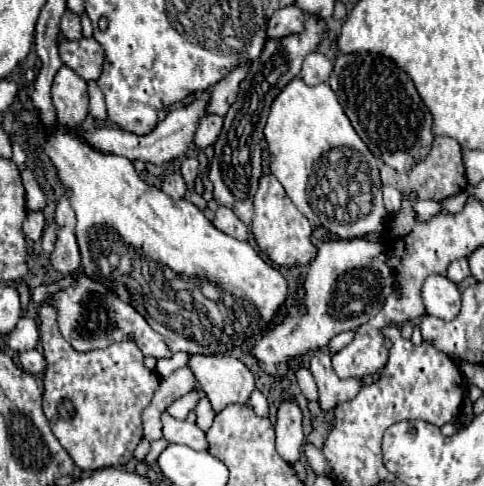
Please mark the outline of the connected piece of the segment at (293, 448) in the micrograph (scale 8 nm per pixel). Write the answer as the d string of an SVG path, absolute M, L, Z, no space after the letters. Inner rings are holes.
M291 397L285 399L283 405L279 407L275 433L277 433L277 453L289 465L293 465L301 457L305 435L301 429L301 409Z

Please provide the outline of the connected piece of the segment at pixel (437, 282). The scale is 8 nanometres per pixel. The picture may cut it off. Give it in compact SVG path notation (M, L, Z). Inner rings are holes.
M429 275L423 283L423 303L429 315L451 321L461 309L461 291L447 275Z

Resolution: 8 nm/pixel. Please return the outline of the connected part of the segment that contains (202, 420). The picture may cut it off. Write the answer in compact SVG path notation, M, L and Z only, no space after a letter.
M203 397L203 399L197 403L195 413L197 413L197 425L199 425L203 431L207 431L207 429L213 425L213 417L215 417L215 411L211 409L211 403L207 401L207 397Z

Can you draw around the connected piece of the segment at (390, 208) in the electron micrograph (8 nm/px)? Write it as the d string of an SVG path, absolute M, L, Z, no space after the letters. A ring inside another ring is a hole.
M383 187L383 199L385 199L385 209L389 215L397 215L401 211L401 199L403 195L395 187Z

